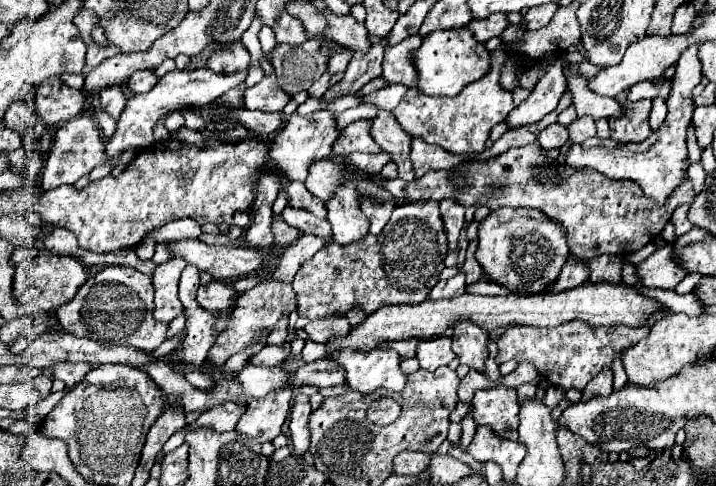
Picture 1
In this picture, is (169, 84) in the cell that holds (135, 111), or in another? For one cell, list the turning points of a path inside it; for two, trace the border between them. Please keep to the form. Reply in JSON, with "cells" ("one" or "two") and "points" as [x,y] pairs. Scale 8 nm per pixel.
{"cells":"one","points":[[150,102]]}

